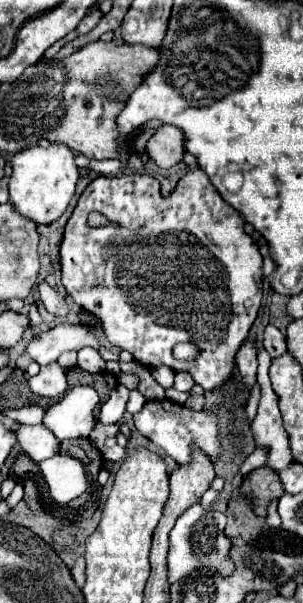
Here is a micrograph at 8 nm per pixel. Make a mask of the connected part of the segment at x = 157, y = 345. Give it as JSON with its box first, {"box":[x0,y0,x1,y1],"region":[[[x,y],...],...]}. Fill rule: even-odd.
{"box":[60,170,262,390],"region":[[[192,170],[186,176],[182,176],[176,184],[176,188],[172,190],[170,196],[162,196],[160,194],[160,184],[156,178],[148,176],[148,174],[120,174],[120,176],[98,176],[94,178],[86,190],[82,192],[66,228],[64,228],[64,238],[60,244],[60,262],[62,262],[62,286],[66,288],[66,292],[74,298],[74,302],[78,306],[82,306],[84,310],[88,310],[90,314],[94,314],[106,332],[106,338],[118,346],[120,350],[128,350],[142,366],[146,368],[156,368],[156,366],[170,366],[174,370],[188,370],[194,378],[194,382],[198,386],[202,386],[204,390],[214,390],[218,386],[222,386],[230,374],[232,374],[232,366],[234,366],[234,356],[240,348],[240,344],[246,340],[248,330],[252,326],[252,322],[256,320],[260,302],[262,302],[262,256],[258,252],[258,246],[254,244],[254,240],[250,236],[244,234],[242,230],[244,220],[238,216],[238,212],[234,208],[228,208],[228,204],[222,200],[222,196],[216,192],[216,188],[210,184],[208,176],[202,170]],[[90,212],[100,212],[102,216],[106,216],[104,226],[90,226],[88,224],[88,216]],[[178,342],[192,342],[198,346],[200,354],[198,358],[190,360],[190,362],[182,362],[172,358],[172,348]]]}

